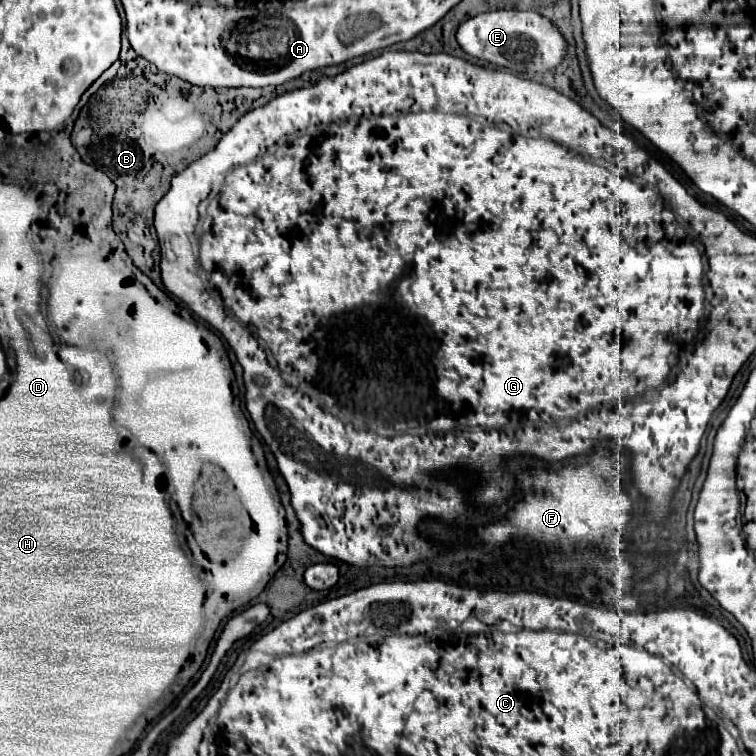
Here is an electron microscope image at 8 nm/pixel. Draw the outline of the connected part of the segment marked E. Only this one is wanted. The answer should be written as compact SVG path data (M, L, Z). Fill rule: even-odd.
M499 9L479 13L463 21L457 29L457 41L461 49L477 59L483 59L497 67L525 65L527 73L551 71L563 63L567 55L567 41L551 19L539 15L537 11L519 9Z

